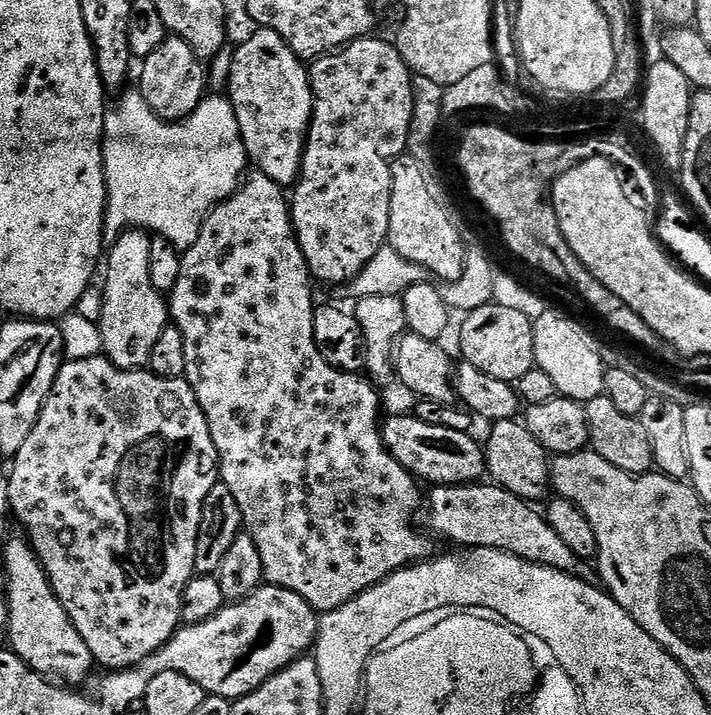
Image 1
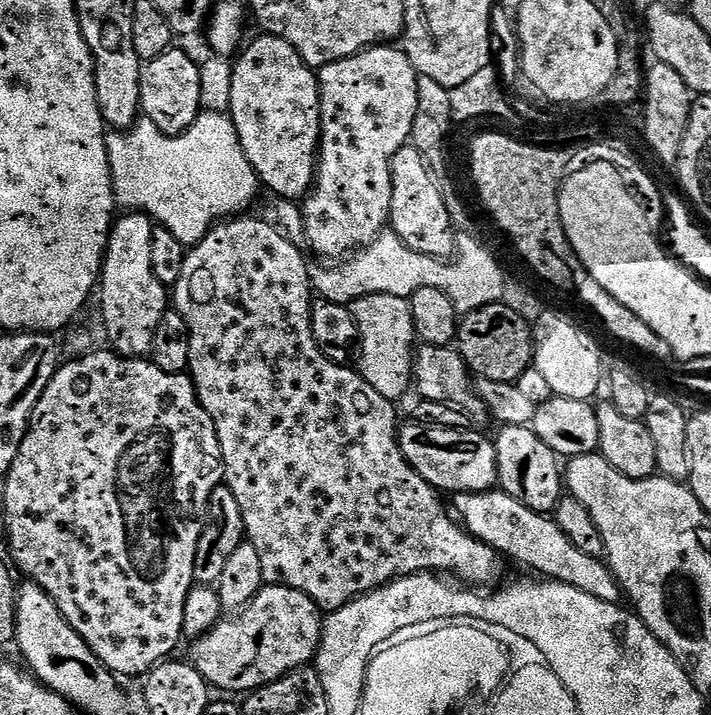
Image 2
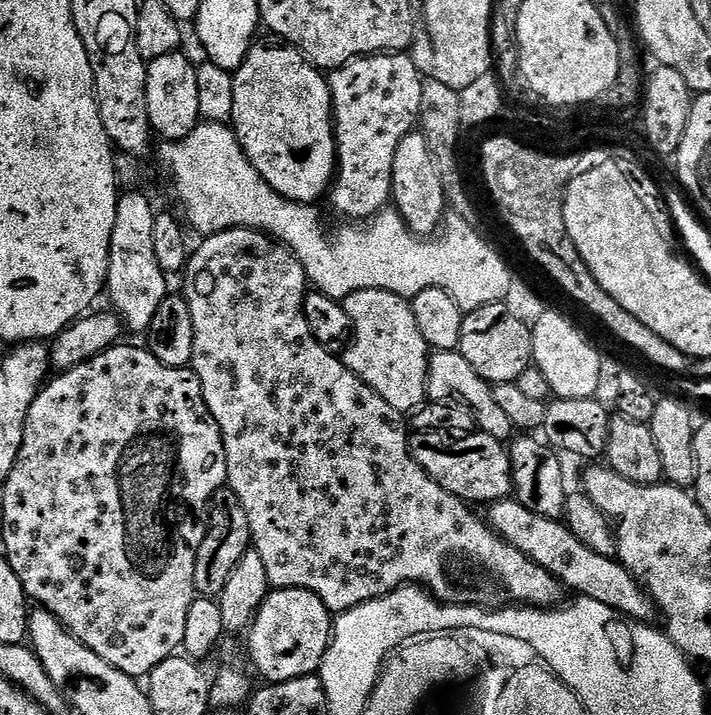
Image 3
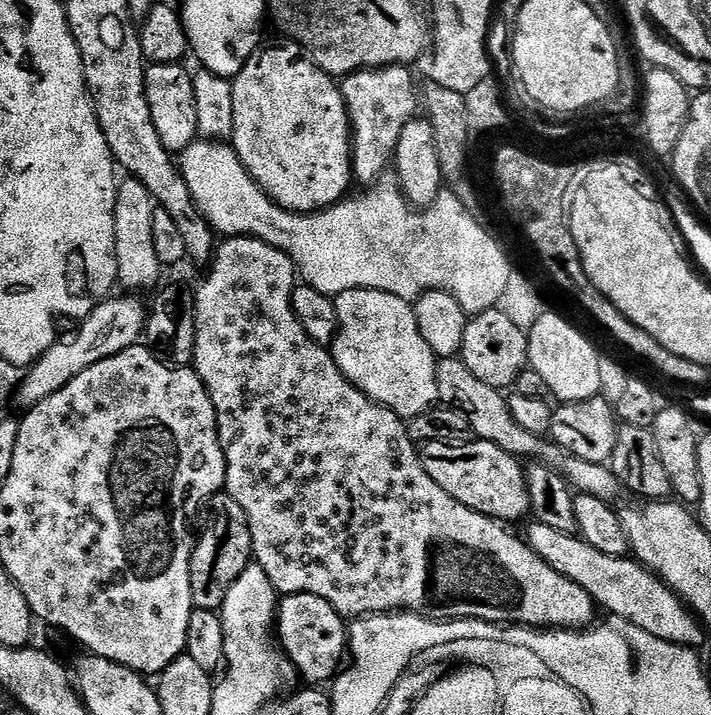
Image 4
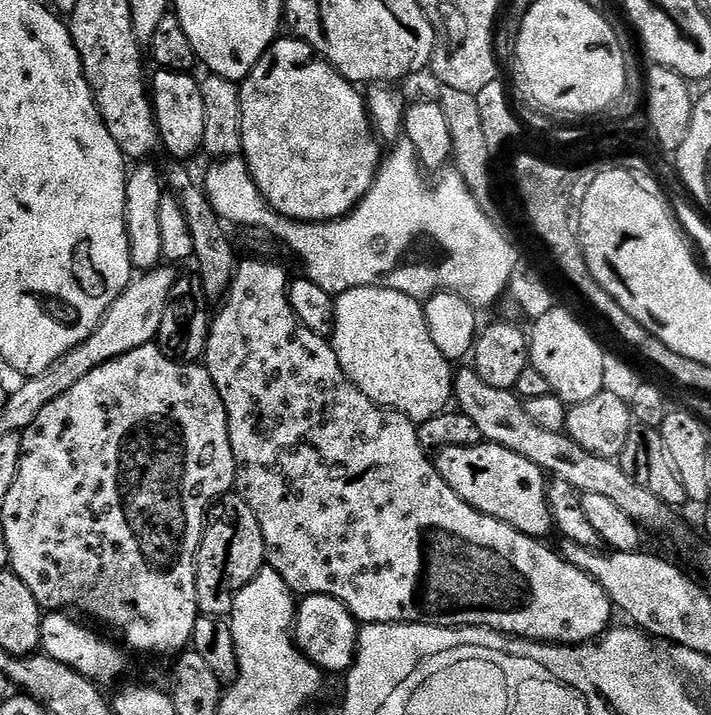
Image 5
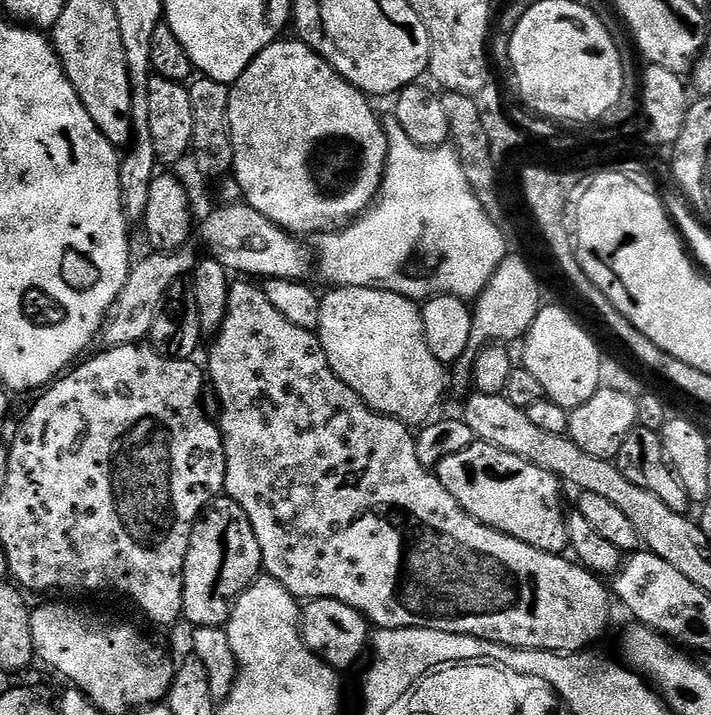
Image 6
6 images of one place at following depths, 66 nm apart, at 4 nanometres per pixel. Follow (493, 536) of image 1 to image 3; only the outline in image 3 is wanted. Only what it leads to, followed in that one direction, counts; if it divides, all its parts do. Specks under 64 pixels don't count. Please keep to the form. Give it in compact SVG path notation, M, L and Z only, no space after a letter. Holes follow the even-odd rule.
M514 498L499 501L487 509L486 523L499 534L514 550L526 554L542 570L546 570L554 579L560 581L565 589L576 591L577 597L585 596L594 602L602 602L602 606L610 606L629 620L652 622L657 619L658 609L651 596L639 584L616 558L602 558L602 554L594 554L587 546L582 546L578 538L560 520L542 518L542 514L534 514L526 510Z

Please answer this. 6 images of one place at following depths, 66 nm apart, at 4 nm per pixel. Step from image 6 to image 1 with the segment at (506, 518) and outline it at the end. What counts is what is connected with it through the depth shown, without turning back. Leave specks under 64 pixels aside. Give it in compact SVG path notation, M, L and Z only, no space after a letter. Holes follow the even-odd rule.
M416 415L402 417L388 416L383 421L384 445L393 458L421 481L429 480L429 485L470 484L485 475L485 445L475 440L475 435L450 430L442 426L430 426Z

